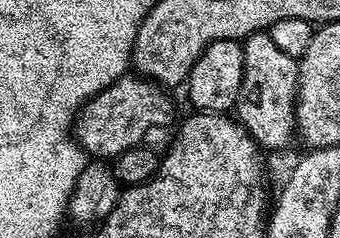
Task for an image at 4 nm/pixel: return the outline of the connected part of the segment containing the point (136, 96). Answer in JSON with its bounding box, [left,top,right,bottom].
[74,74,172,148]

